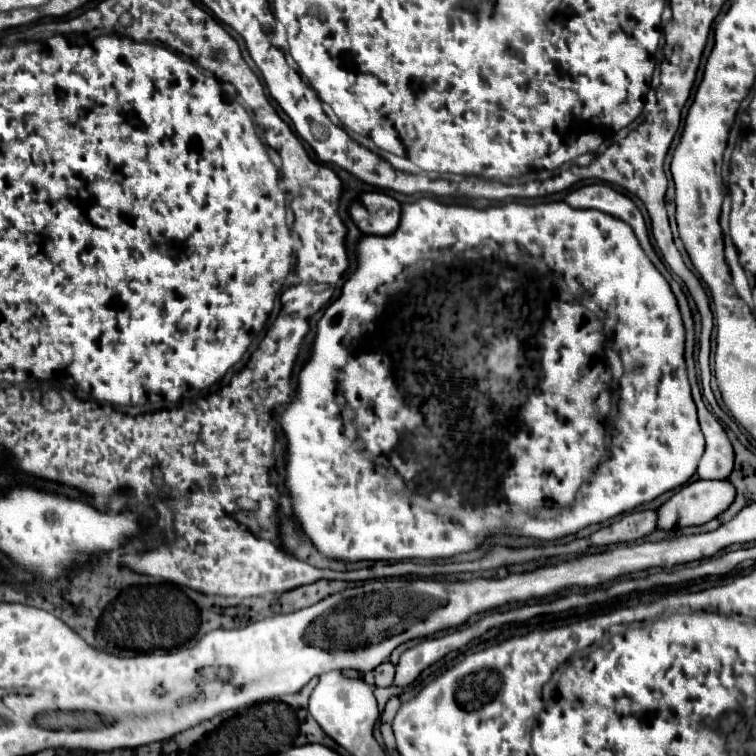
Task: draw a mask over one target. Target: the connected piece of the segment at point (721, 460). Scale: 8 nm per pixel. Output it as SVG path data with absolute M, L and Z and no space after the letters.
M688 336L686 340L686 364L688 364L688 378L692 384L692 398L698 406L698 420L700 428L706 438L706 452L700 458L698 464L698 476L704 480L724 480L730 476L734 468L734 450L732 444L722 428L722 424L710 414L702 402L702 394L696 382L696 372L694 372L694 360L692 360L692 348L694 348L694 336Z

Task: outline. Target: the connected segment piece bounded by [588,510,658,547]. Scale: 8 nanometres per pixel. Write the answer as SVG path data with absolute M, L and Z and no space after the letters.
M642 510L642 512L628 514L628 516L620 518L618 522L593 533L588 541L590 545L603 547L638 540L638 538L650 534L652 530L656 530L656 518L658 518L656 510Z

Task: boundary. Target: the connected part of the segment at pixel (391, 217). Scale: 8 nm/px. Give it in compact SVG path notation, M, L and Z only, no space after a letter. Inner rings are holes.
M366 192L350 208L350 216L364 234L388 236L400 224L402 206L388 194Z

